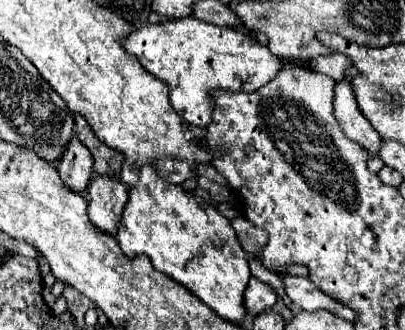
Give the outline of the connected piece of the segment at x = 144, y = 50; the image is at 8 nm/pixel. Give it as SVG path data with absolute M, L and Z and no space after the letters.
M193 16L181 20L169 20L153 26L143 26L125 38L125 50L135 54L145 70L155 78L169 84L171 104L185 122L205 128L213 114L211 90L255 92L279 74L285 64L299 68L311 68L309 60L289 60L273 56L267 46L261 46L249 34L235 28L223 28L205 24Z

